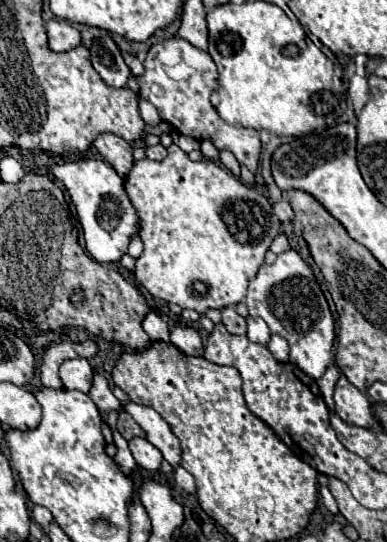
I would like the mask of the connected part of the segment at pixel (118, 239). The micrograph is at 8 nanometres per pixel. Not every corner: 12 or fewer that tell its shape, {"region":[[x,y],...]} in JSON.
{"region":[[102,159],[54,167],[86,249],[116,263],[138,233],[124,181]]}

